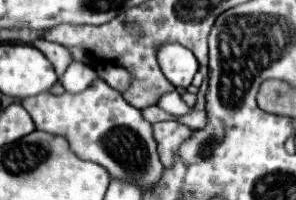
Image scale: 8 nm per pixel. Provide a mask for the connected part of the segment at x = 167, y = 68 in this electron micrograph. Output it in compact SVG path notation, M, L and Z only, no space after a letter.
M164 43L158 49L156 59L162 73L174 87L188 87L198 71L196 57L186 47L176 43Z

